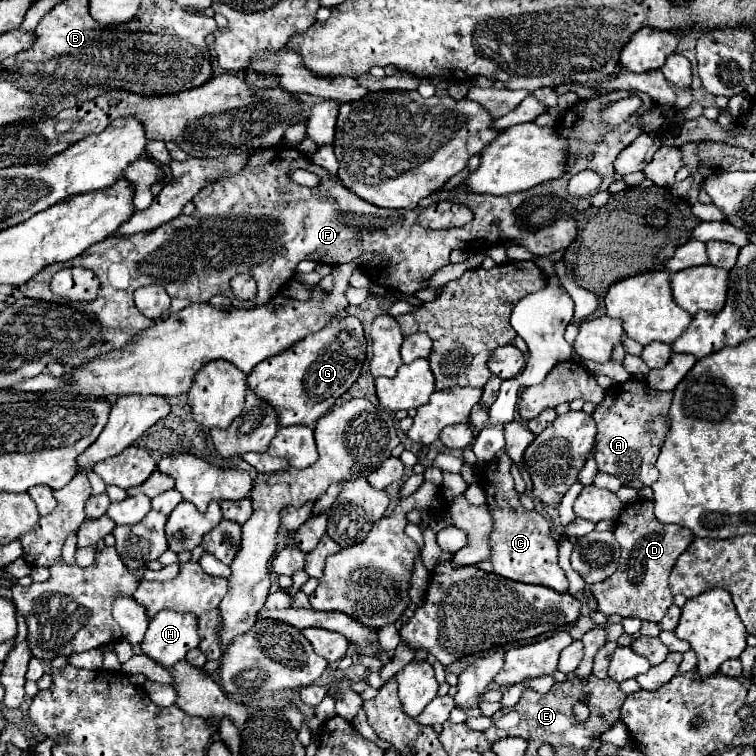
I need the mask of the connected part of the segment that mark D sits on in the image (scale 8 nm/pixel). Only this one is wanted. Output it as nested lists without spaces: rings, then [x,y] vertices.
[[[637,500],[621,510],[613,534],[621,546],[621,558],[619,568],[611,578],[591,586],[591,592],[599,602],[599,610],[605,616],[619,614],[649,622],[661,622],[667,608],[673,604],[673,594],[669,592],[667,578],[673,570],[675,560],[691,544],[693,532],[677,524],[661,524],[653,514],[653,502]]]

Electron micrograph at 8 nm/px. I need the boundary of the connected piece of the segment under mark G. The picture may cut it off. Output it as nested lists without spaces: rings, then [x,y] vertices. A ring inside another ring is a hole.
[[[355,316],[331,318],[319,332],[289,346],[285,354],[259,362],[247,376],[247,382],[259,398],[275,406],[281,426],[315,424],[357,380],[365,362],[365,348],[363,326]]]

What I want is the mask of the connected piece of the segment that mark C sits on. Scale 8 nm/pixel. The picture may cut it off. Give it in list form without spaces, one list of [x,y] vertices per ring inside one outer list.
[[[503,450],[497,452],[497,456],[489,462],[489,466],[475,468],[477,484],[481,484],[481,488],[485,490],[487,508],[493,516],[493,530],[489,534],[491,556],[485,562],[479,562],[477,566],[485,572],[493,572],[509,580],[517,580],[525,584],[541,584],[557,592],[567,592],[569,582],[565,572],[557,564],[557,542],[551,538],[549,522],[539,512],[527,512],[521,506],[509,470],[511,470],[511,462]]]

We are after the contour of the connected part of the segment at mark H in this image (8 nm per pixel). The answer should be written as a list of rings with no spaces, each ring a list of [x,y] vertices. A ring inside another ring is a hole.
[[[161,610],[149,620],[145,640],[141,642],[143,652],[169,668],[179,662],[191,648],[199,646],[197,616],[191,612]]]

